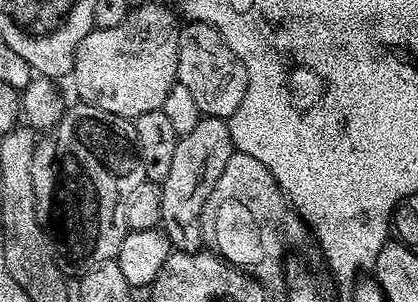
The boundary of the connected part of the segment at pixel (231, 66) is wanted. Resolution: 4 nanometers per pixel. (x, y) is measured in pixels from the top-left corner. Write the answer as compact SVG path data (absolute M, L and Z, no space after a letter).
M187 22L179 30L178 83L187 87L203 116L230 118L247 93L247 71L219 30L211 24Z

